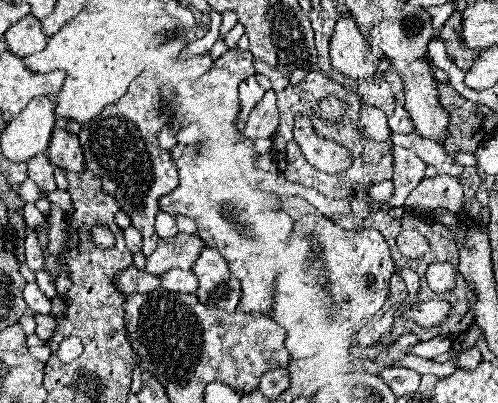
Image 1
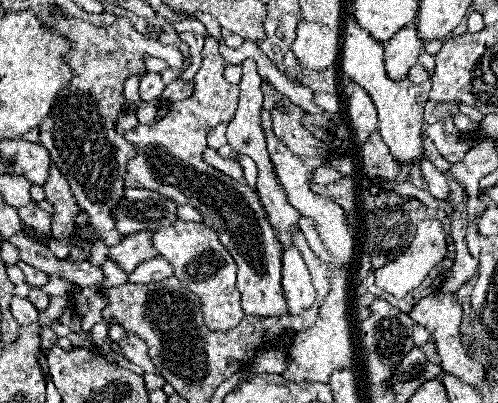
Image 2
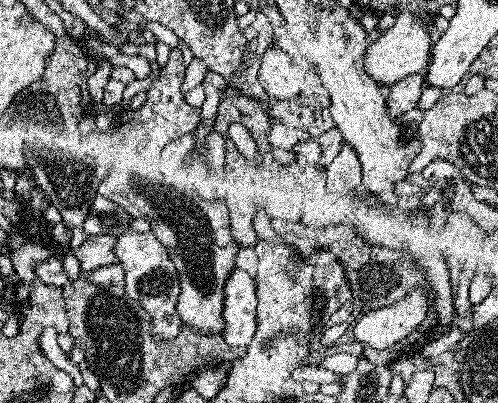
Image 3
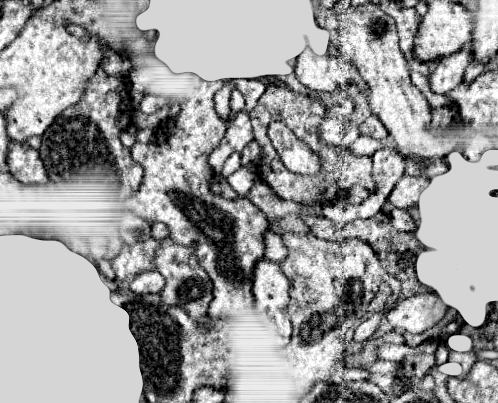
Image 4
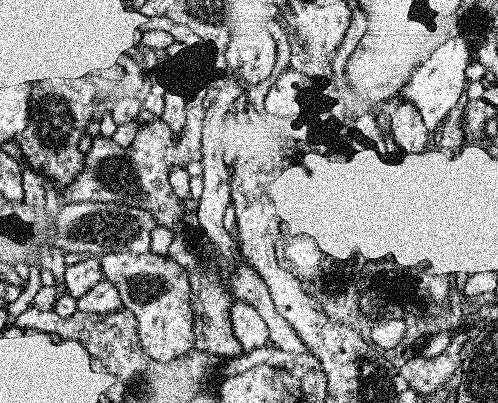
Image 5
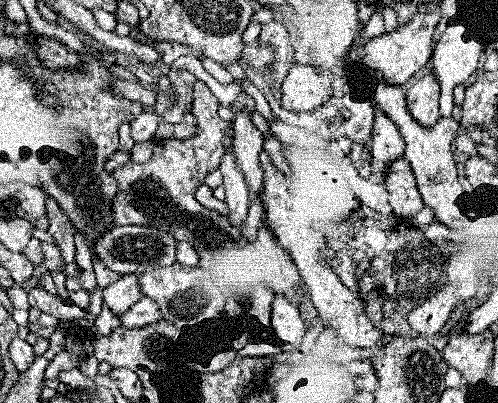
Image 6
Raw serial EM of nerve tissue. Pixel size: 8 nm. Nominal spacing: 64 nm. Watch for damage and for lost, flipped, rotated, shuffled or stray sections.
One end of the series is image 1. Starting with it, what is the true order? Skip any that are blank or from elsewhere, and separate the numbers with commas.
1, 4, 3, 2, 6, 5

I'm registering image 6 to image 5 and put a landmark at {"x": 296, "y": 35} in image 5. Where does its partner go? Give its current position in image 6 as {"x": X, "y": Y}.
{"x": 302, "y": 34}

